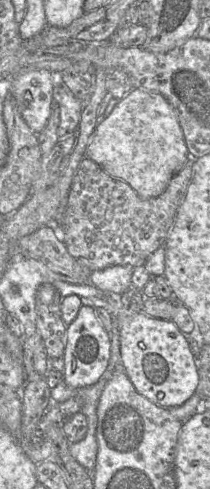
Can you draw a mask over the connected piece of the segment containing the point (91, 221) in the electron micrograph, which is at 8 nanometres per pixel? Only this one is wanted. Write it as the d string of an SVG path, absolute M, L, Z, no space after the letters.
M83 157L72 181L62 223L55 224L58 237L64 241L75 259L85 258L92 270L102 270L113 265L144 265L147 258L165 244L190 184L193 162L194 159L190 159L185 163L172 177L162 194L144 199L127 182L110 175L89 157Z

